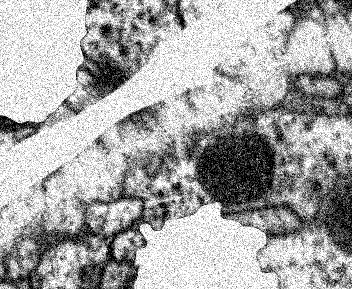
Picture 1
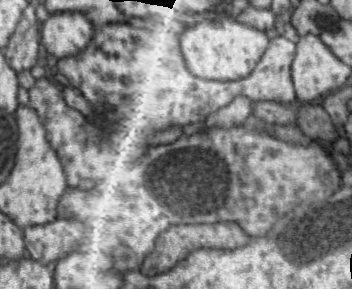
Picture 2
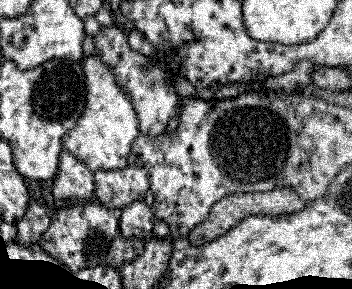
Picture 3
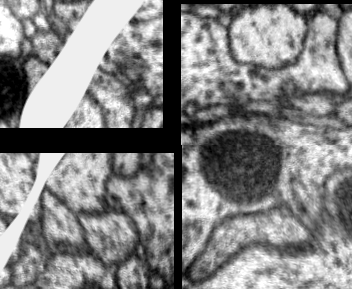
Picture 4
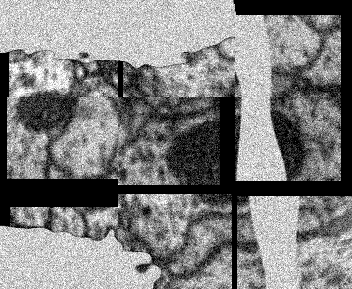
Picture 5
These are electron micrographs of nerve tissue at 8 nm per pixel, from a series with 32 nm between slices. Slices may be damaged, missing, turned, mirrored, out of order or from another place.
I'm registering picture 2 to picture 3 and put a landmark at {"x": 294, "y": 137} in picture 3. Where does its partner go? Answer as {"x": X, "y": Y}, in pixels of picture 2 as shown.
{"x": 235, "y": 173}

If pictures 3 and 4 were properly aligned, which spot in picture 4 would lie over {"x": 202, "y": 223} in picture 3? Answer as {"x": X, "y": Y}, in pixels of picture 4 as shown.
{"x": 202, "y": 253}

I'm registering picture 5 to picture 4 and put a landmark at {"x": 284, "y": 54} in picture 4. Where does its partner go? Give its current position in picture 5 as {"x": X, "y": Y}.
{"x": 297, "y": 61}

